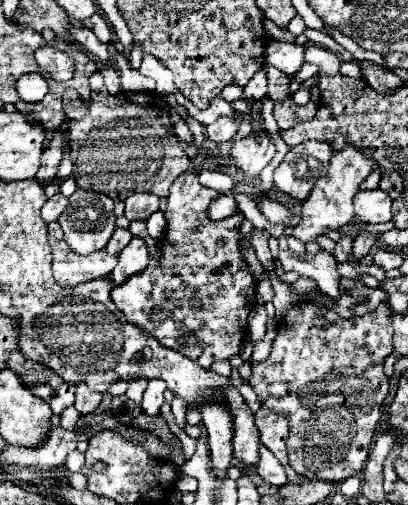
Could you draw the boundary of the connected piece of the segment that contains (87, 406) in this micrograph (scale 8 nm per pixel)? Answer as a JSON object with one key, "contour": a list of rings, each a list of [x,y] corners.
{"contour":[[[79,384],[77,386],[77,394],[75,394],[75,408],[81,412],[81,414],[91,414],[99,408],[99,402],[103,400],[103,394],[101,392],[93,392],[89,390],[85,384]]]}

